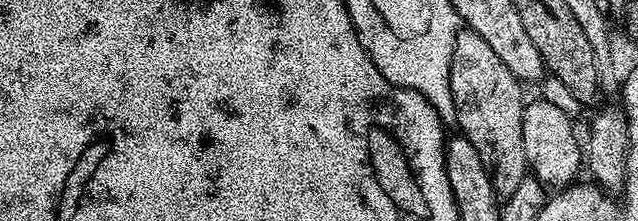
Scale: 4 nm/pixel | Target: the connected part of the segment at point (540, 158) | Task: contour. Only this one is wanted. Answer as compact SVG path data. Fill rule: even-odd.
M534 101L527 104L524 108L524 119L522 120L524 127L524 151L526 152L526 164L529 172L543 186L551 187L550 185L558 185L554 187L566 187L575 180L574 177L578 173L578 168L581 170L584 165L584 149L580 144L580 137L574 134L574 125L570 122L570 117L558 105L553 105L550 101Z

